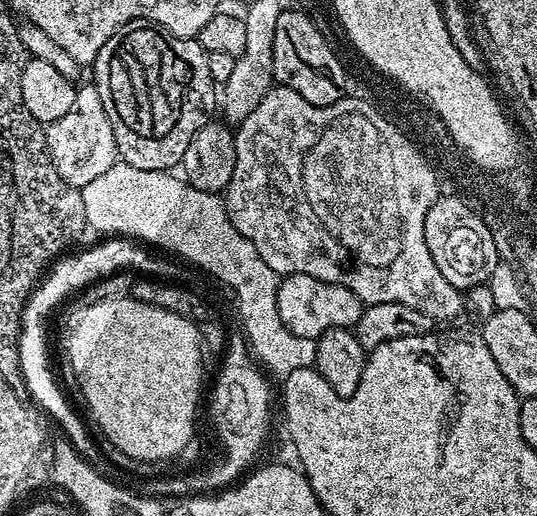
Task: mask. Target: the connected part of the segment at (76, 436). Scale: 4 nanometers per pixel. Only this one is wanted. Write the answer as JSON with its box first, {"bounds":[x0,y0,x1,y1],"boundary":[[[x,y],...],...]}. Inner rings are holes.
{"bounds":[19,237,159,472],"boundary":[[[107,237],[102,241],[104,243],[95,243],[84,251],[76,250],[75,256],[71,256],[71,253],[64,254],[44,274],[41,282],[27,298],[21,313],[19,330],[19,378],[22,386],[27,386],[27,391],[31,394],[30,402],[52,424],[55,422],[63,430],[60,432],[75,446],[77,454],[97,472],[104,470],[103,451],[95,444],[95,439],[87,432],[82,417],[71,408],[66,393],[59,388],[59,383],[55,380],[55,371],[51,368],[51,355],[47,352],[47,318],[54,313],[55,307],[61,306],[70,295],[78,296],[84,287],[98,279],[108,279],[110,275],[120,273],[142,273],[151,277],[156,274],[155,270],[159,267],[158,261],[150,255],[152,252],[138,242],[126,237]]]}

